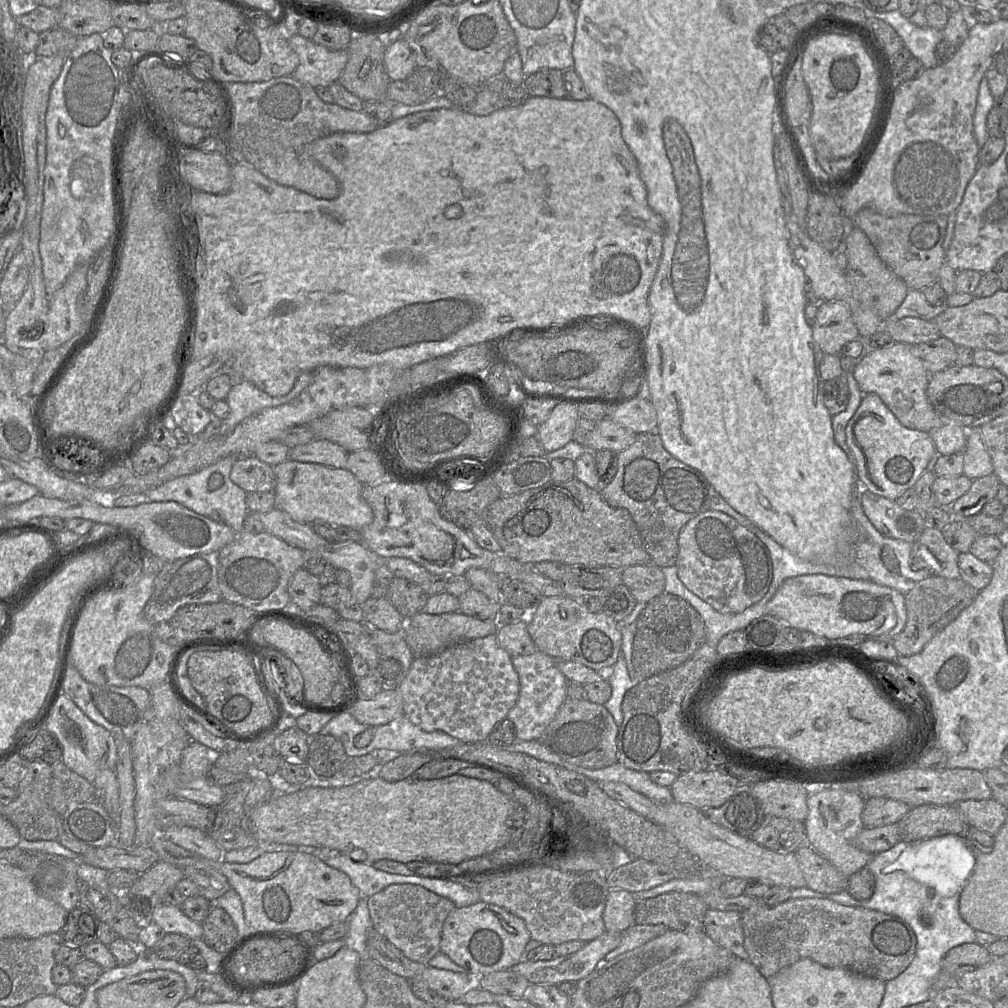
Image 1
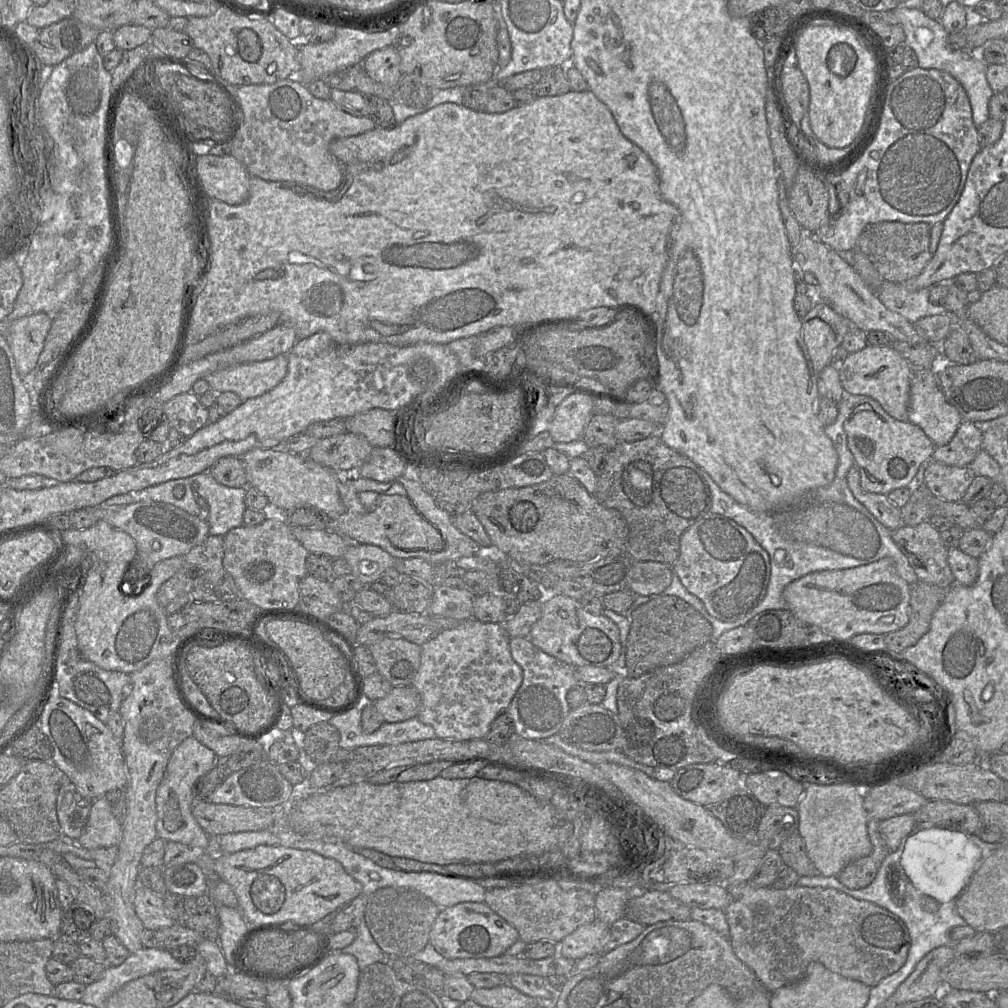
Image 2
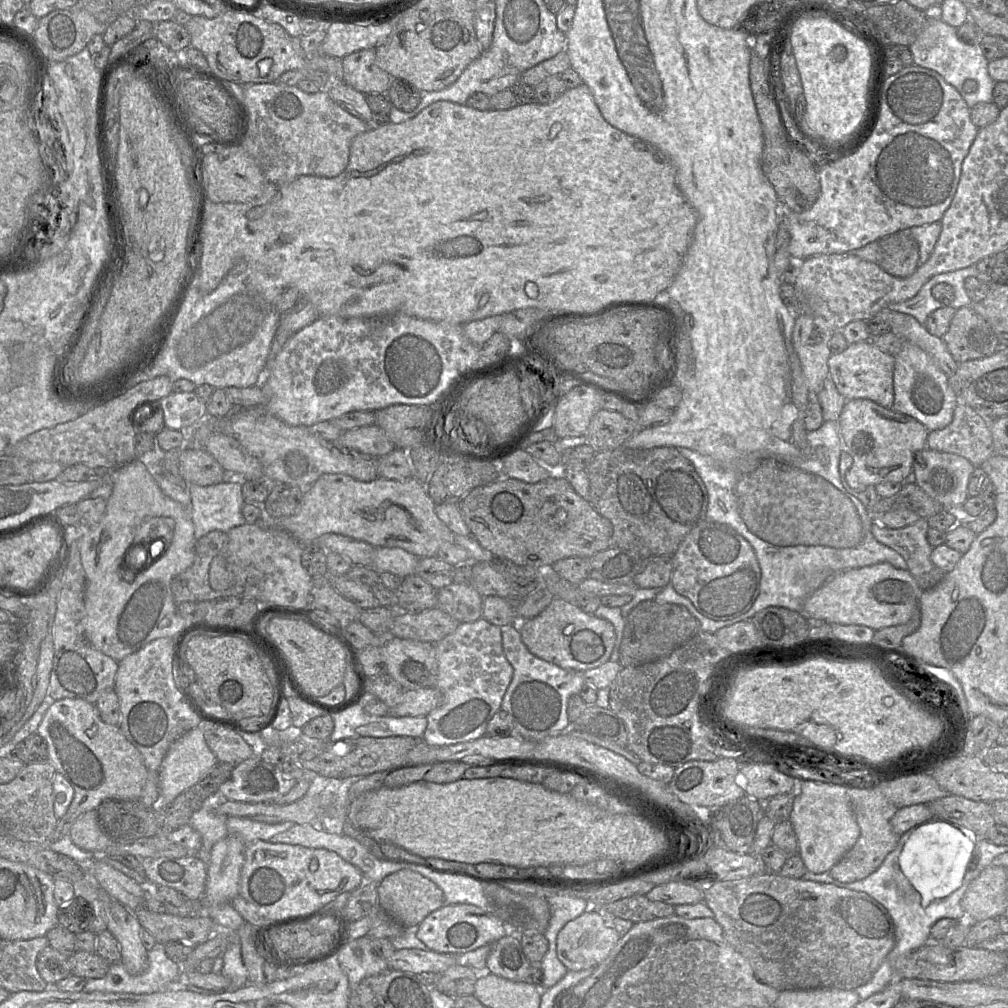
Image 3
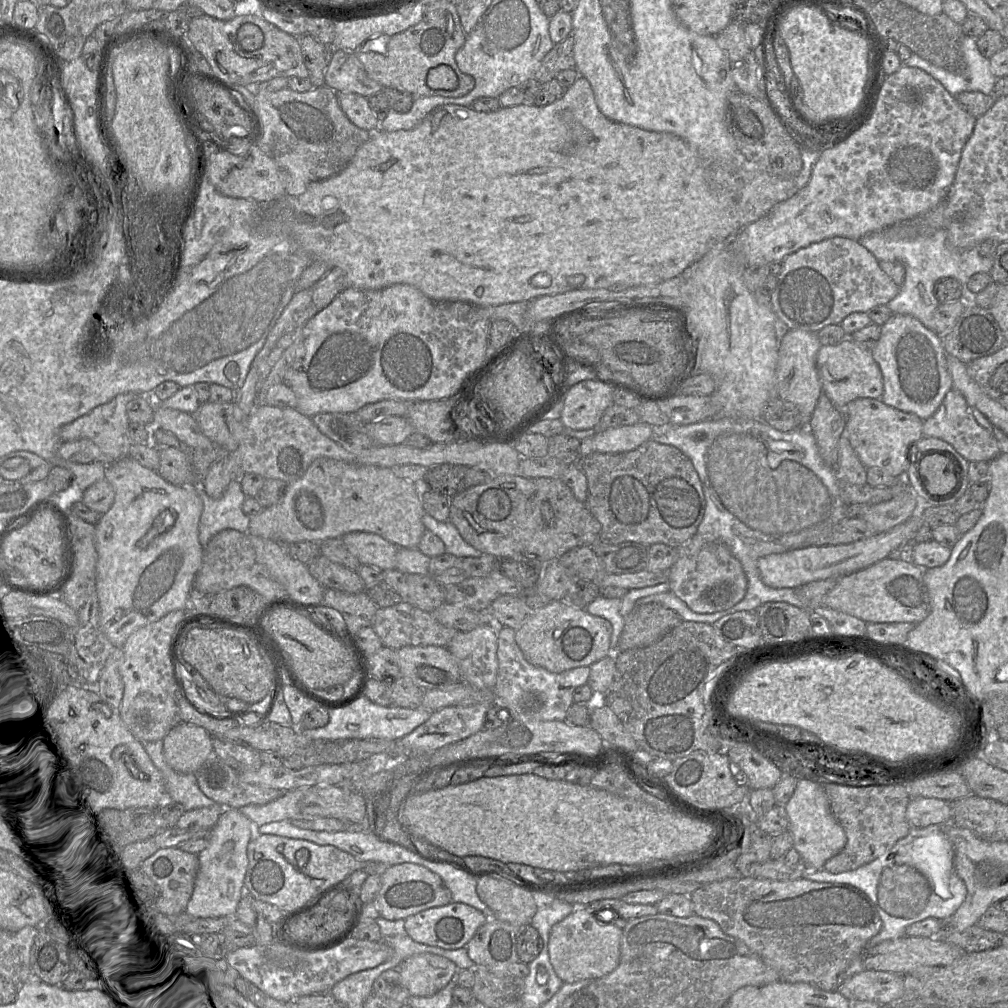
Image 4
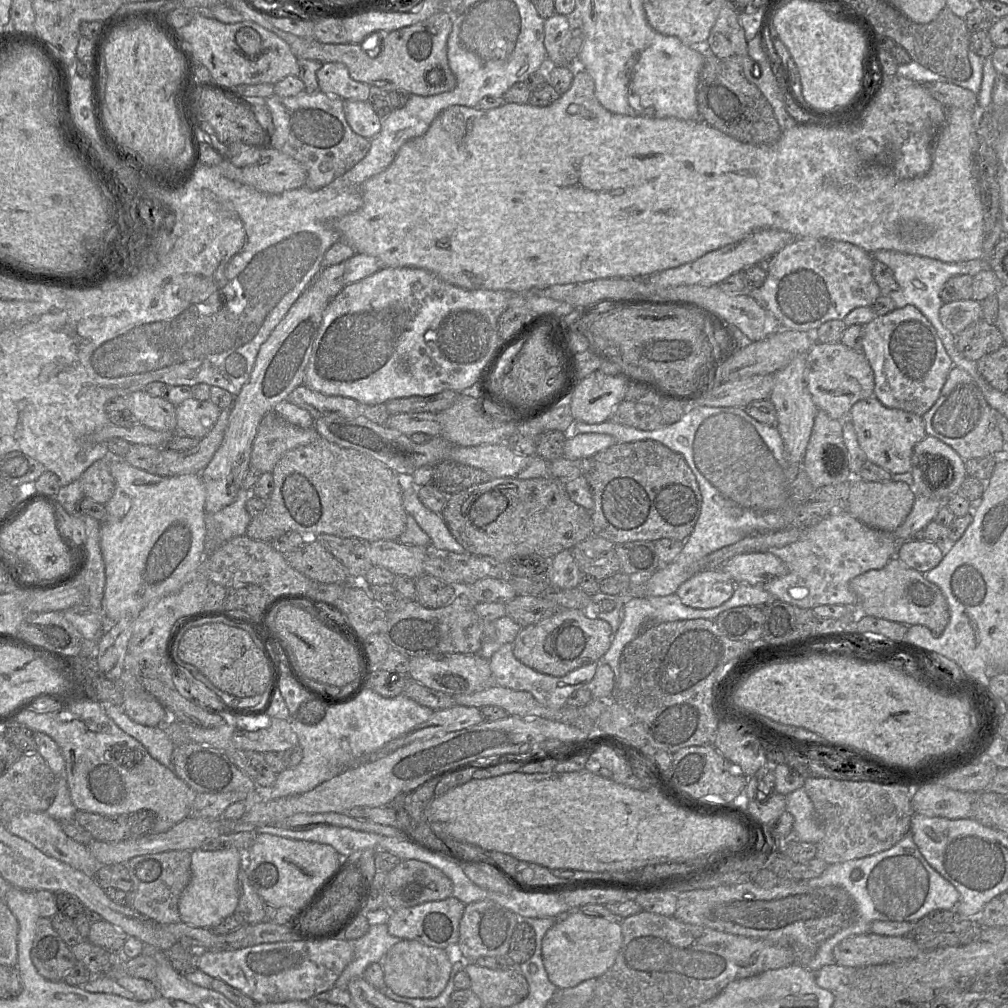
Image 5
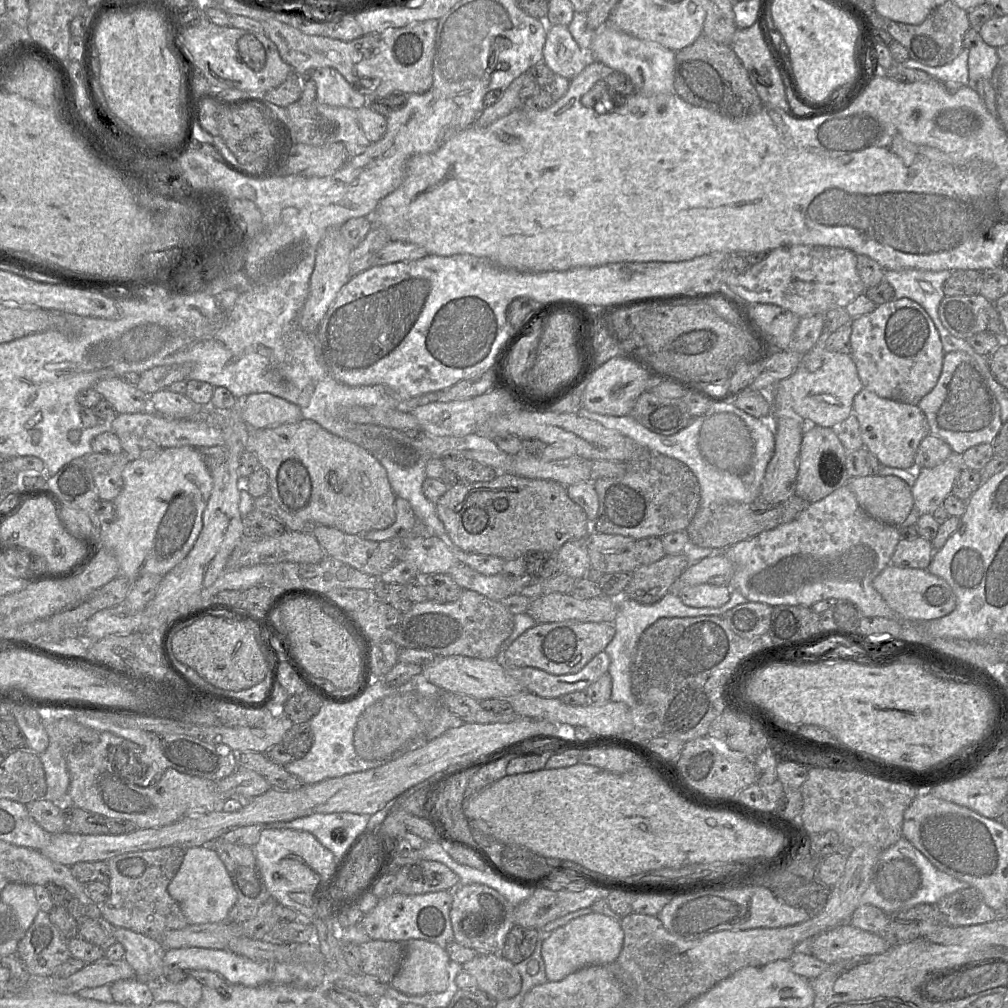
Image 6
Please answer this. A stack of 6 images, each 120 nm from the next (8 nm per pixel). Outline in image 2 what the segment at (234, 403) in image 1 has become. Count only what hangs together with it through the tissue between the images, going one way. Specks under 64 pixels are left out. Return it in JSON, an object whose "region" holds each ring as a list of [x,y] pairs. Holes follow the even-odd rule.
{"region":[[[287,354],[275,358],[239,364],[206,375],[211,390],[217,394],[234,392],[243,401],[265,394],[285,377],[288,368]]]}

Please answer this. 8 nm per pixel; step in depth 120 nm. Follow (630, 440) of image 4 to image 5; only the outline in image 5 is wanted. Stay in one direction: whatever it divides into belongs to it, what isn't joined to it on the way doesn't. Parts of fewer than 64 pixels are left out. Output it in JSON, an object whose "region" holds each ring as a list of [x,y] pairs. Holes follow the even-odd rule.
{"region":[[[579,433],[566,438],[563,457],[567,459],[590,458],[617,442],[616,438],[609,434]]]}

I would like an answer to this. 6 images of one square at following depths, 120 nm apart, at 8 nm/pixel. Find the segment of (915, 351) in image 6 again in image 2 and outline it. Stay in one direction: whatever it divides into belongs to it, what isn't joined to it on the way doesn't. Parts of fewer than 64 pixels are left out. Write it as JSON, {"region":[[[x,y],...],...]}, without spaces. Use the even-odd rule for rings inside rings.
{"region":[[[914,369],[910,383],[908,421],[920,427],[935,446],[948,444],[961,424],[961,415],[946,401],[939,387],[936,369]]]}

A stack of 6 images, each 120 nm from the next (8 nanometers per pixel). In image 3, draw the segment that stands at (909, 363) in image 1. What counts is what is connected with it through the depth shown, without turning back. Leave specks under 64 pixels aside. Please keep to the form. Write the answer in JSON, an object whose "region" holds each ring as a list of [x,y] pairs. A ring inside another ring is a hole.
{"region":[[[870,341],[849,344],[848,347],[839,354],[832,354],[828,360],[829,377],[835,384],[838,392],[846,400],[868,399],[876,402],[884,408],[892,409],[894,402],[893,373],[895,357],[882,352]]]}

